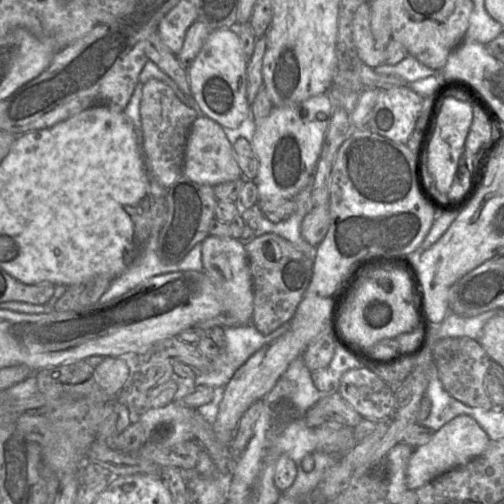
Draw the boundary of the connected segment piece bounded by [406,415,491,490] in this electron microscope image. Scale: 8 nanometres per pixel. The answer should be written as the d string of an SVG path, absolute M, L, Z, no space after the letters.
M459 415L450 420L426 443L414 448L408 461L406 485L410 490L420 488L443 473L462 466L480 456L489 446L491 439L478 422L469 415Z

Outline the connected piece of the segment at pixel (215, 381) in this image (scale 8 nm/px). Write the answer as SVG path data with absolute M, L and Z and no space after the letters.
M252 324L224 328L226 345L220 348L218 356L211 360L209 371L200 373L196 378L196 384L223 389L253 354L282 336L288 326L289 324L282 325L267 335L260 333Z

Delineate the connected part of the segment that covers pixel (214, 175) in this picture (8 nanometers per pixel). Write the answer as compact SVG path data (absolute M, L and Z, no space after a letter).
M198 116L189 131L183 174L194 182L208 184L214 187L217 184L237 180L243 177L233 151L233 145L226 136L223 127L207 116Z

